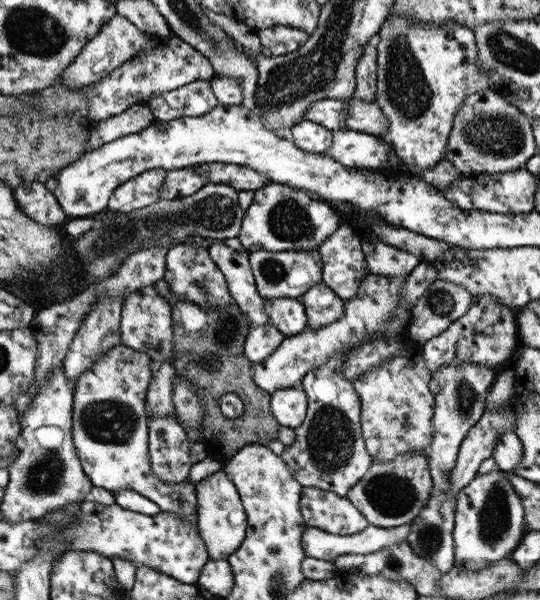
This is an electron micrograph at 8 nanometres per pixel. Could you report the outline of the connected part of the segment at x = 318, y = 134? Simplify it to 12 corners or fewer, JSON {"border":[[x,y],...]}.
{"border":[[302,119],[289,132],[306,153],[327,154],[333,130]]}

